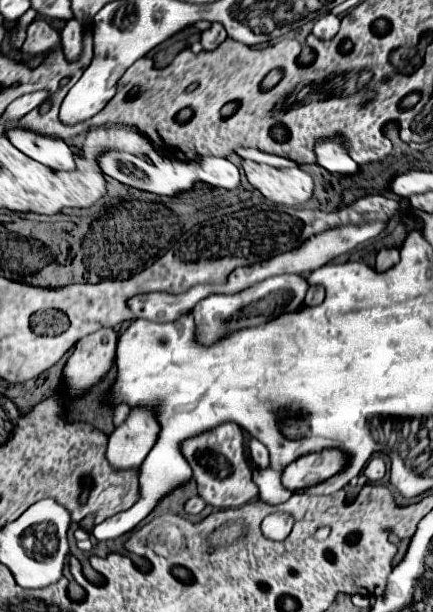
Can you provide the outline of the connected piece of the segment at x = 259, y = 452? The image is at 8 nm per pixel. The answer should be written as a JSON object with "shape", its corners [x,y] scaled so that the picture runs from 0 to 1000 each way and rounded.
{"shape":[[[587,716],[577,719],[577,745],[582,745],[582,752],[587,752],[591,761],[600,761],[600,765],[619,765],[619,761],[624,761],[619,735],[610,732],[605,722],[596,722],[596,719],[587,719]]]}

